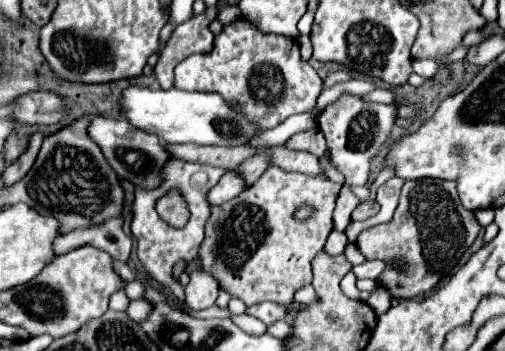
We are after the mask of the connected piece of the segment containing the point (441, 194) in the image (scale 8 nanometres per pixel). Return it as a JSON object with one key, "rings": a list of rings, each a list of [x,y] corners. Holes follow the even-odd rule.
{"rings":[[[408,180],[400,194],[400,204],[388,224],[372,226],[356,238],[356,248],[366,260],[386,260],[390,266],[378,278],[378,286],[392,292],[394,298],[414,298],[438,286],[438,282],[456,266],[460,256],[472,246],[480,232],[474,212],[466,210],[458,198],[456,182],[452,180]],[[406,260],[406,272],[400,272],[392,262]]]}

